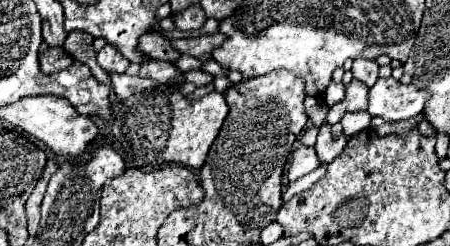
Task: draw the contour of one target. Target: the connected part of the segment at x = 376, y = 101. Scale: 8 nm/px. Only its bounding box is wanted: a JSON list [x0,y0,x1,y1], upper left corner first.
[369,79,429,121]

